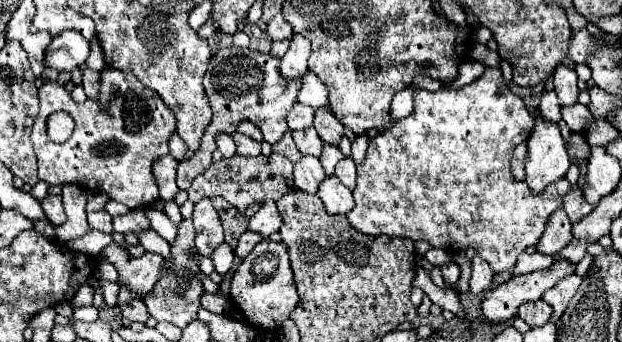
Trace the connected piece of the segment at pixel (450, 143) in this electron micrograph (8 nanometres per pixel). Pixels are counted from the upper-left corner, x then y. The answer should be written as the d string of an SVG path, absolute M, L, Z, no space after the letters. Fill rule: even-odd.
M487 67L479 79L461 89L441 87L435 93L415 89L413 99L413 113L371 139L365 161L357 165L355 207L347 213L351 227L365 235L423 239L447 253L475 247L495 273L513 269L519 253L537 243L547 217L563 205L563 197L571 189L567 179L559 179L543 195L531 195L527 183L511 179L511 153L519 143L527 141L535 125L523 99L509 91L499 67Z

